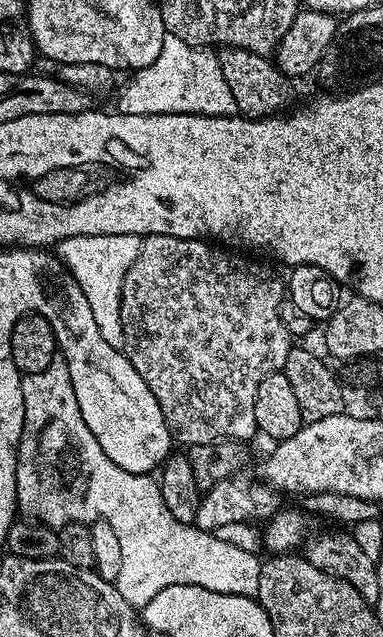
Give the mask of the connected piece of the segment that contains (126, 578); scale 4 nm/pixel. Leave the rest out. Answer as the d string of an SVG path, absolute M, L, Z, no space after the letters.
M55 361L51 365L47 365L47 369L43 369L43 373L31 373L22 378L23 433L17 450L18 508L25 512L34 507L41 514L38 516L45 524L54 529L66 527L69 523L92 525L98 521L104 521L107 525L111 525L111 529L115 529L115 534L119 536L119 546L123 553L123 569L119 569L119 577L115 586L117 592L123 597L123 601L127 601L130 609L145 607L151 601L151 597L155 597L155 593L159 593L159 589L167 589L167 585L199 585L203 589L211 589L215 593L231 593L232 595L242 595L248 599L254 598L259 593L259 573L261 572L262 560L256 554L231 545L228 538L222 537L220 534L202 531L196 525L175 521L175 517L171 517L171 512L167 510L167 505L163 505L161 488L158 480L153 475L136 475L135 473L127 473L127 469L119 469L119 465L115 465L115 461L111 461L111 457L107 457L107 453L103 453L103 448L100 447L99 441L95 441L95 433L91 433L91 429L87 429L87 421L83 421L83 413L81 412L79 391L75 386L75 375L74 372L72 375L69 370L71 370L71 367L68 362Z

